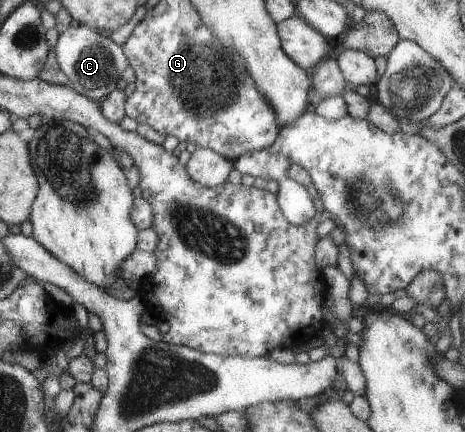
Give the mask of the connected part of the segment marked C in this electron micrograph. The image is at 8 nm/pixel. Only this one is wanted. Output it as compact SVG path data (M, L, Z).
M78 24L77 27L69 26L60 30L54 48L59 67L69 77L70 86L77 93L99 103L111 91L115 91L125 84L122 74L128 65L128 59L125 57L122 47L91 27Z

